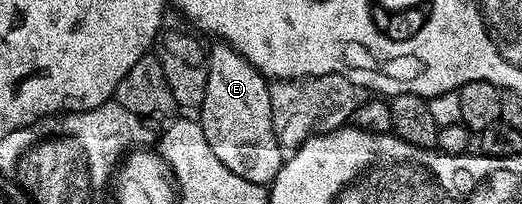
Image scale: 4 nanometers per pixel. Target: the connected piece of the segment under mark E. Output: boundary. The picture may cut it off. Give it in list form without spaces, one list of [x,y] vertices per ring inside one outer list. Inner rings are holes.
[[[214,45],[207,53],[207,91],[199,110],[201,130],[227,171],[235,171],[239,179],[247,179],[252,185],[268,186],[283,164],[283,150],[271,119],[270,82],[230,45]]]

